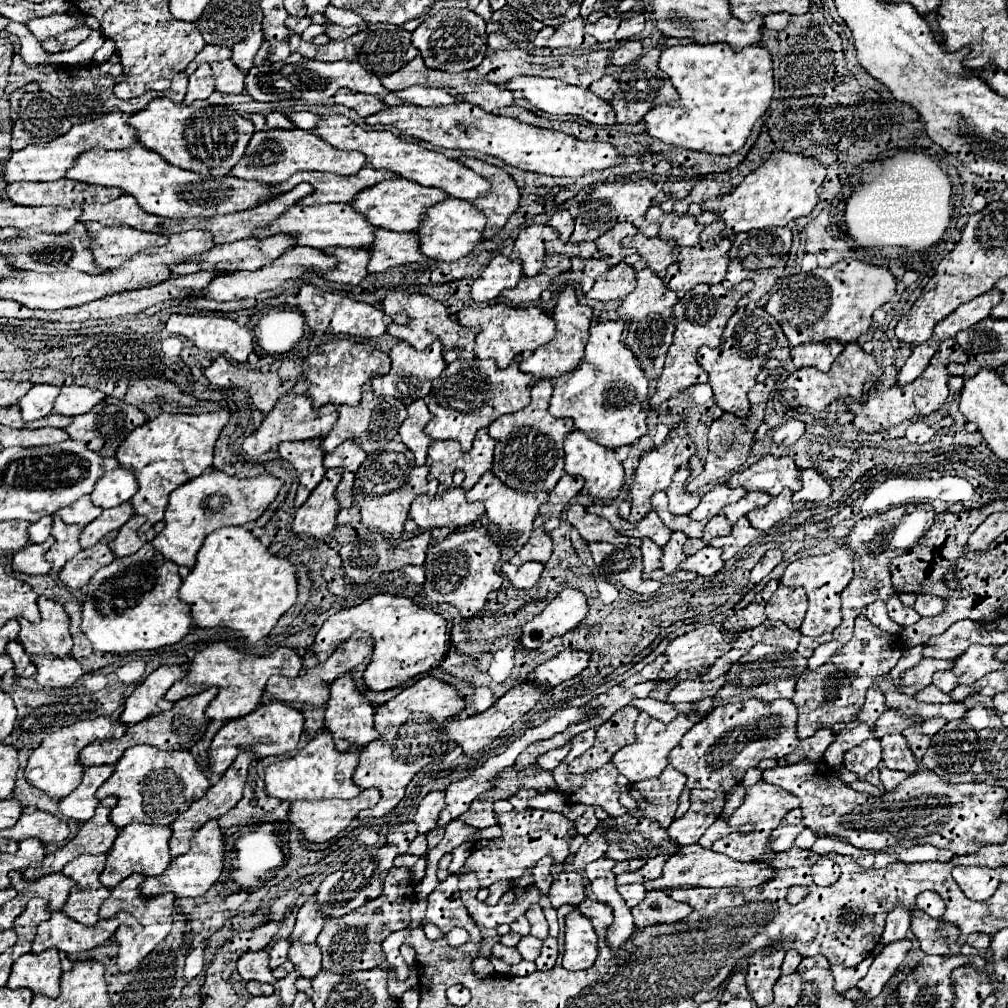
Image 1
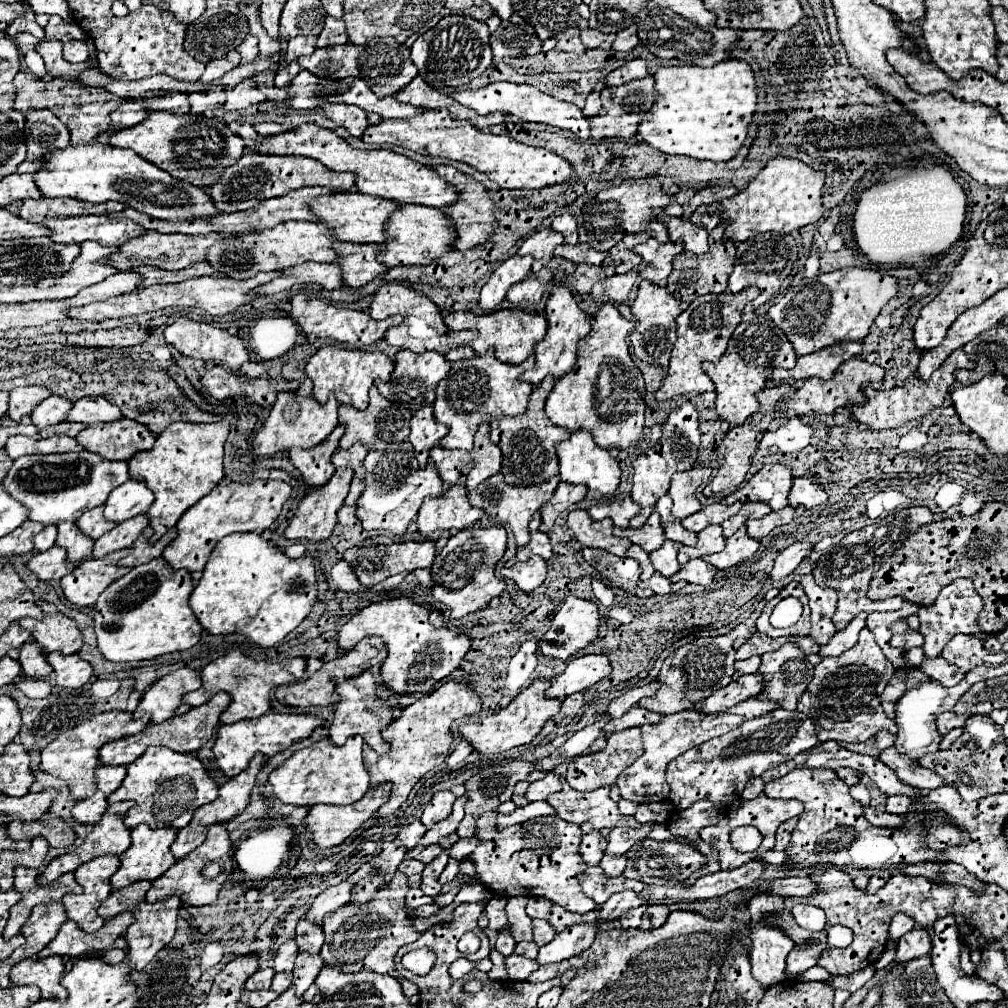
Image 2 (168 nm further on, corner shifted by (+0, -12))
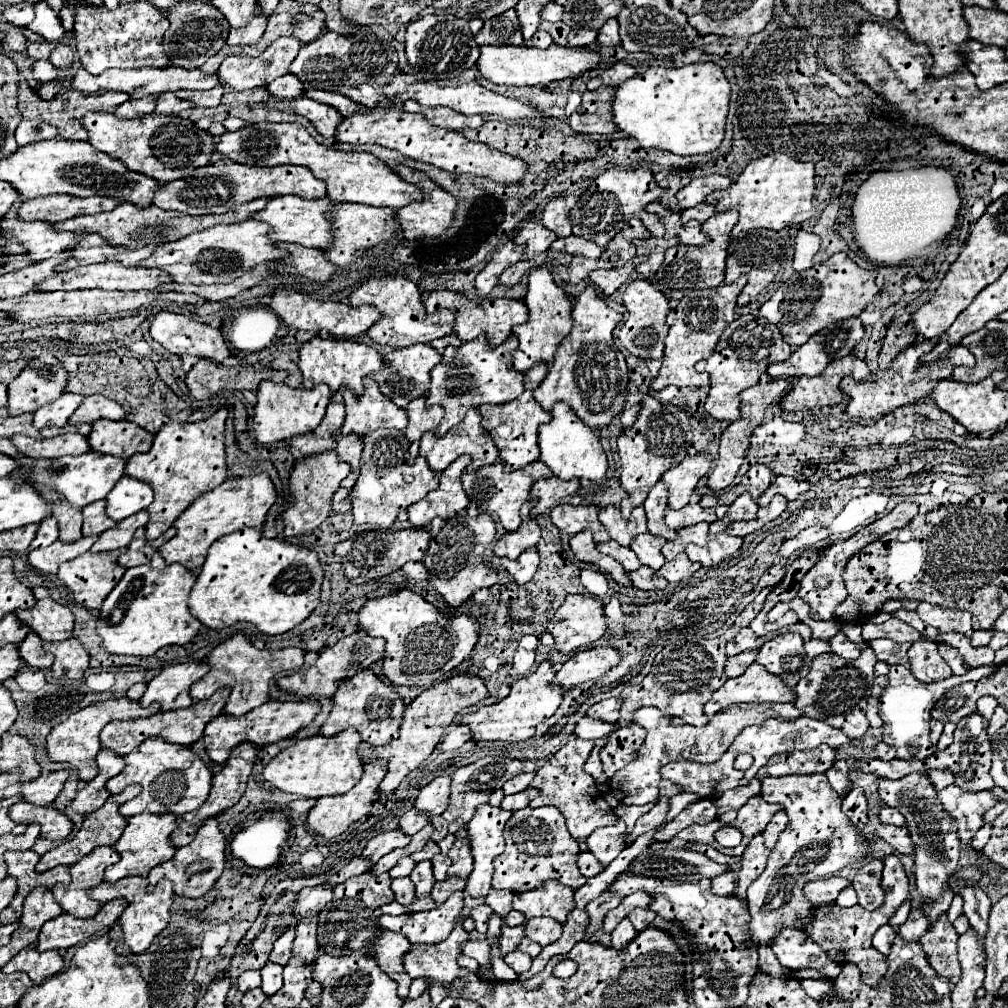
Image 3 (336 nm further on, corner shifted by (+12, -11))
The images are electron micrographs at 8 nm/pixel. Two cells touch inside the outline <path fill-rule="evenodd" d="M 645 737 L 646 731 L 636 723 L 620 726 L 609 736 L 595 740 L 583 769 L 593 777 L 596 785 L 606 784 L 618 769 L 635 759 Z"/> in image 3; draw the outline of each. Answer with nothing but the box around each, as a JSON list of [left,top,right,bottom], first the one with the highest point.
[[599,722,646,779],[583,737,608,784]]

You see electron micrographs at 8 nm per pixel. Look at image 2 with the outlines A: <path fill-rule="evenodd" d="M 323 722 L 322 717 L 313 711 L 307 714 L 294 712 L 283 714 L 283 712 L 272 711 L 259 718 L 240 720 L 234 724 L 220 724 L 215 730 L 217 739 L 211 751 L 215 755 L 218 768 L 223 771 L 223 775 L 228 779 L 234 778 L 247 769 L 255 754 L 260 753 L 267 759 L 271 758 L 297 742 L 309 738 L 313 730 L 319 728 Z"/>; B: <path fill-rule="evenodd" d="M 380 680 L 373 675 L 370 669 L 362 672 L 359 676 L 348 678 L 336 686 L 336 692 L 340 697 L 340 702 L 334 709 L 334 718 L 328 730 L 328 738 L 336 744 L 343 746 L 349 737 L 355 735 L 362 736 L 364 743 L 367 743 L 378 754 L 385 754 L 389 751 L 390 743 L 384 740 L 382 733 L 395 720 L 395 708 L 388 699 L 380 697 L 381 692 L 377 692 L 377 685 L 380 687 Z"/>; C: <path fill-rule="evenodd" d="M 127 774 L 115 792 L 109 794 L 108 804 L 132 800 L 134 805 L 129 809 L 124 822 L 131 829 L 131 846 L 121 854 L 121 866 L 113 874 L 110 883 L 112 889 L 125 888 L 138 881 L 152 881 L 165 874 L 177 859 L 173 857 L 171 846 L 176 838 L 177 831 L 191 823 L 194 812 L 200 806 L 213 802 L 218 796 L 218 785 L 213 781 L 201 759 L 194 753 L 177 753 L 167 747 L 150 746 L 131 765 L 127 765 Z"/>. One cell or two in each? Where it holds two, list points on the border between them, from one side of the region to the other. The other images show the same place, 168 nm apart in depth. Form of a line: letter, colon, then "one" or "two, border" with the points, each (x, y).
A: one
B: one
C: two, border (131, 829), (136, 825), (147, 823), (153, 828), (174, 827), (177, 830)

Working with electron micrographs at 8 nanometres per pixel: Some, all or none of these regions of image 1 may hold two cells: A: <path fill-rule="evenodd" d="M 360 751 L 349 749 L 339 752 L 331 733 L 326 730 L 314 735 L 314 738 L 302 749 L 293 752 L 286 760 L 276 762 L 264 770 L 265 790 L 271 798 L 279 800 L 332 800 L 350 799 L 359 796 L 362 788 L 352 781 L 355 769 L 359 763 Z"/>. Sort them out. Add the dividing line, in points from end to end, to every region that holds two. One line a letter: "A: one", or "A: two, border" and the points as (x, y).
A: one

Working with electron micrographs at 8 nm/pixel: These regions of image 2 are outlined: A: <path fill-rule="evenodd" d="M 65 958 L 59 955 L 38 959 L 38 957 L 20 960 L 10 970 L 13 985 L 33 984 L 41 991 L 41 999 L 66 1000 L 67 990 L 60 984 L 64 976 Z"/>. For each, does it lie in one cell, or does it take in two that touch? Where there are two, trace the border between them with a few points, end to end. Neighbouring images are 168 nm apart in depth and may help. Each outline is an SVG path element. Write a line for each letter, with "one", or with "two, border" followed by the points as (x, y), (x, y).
A: one

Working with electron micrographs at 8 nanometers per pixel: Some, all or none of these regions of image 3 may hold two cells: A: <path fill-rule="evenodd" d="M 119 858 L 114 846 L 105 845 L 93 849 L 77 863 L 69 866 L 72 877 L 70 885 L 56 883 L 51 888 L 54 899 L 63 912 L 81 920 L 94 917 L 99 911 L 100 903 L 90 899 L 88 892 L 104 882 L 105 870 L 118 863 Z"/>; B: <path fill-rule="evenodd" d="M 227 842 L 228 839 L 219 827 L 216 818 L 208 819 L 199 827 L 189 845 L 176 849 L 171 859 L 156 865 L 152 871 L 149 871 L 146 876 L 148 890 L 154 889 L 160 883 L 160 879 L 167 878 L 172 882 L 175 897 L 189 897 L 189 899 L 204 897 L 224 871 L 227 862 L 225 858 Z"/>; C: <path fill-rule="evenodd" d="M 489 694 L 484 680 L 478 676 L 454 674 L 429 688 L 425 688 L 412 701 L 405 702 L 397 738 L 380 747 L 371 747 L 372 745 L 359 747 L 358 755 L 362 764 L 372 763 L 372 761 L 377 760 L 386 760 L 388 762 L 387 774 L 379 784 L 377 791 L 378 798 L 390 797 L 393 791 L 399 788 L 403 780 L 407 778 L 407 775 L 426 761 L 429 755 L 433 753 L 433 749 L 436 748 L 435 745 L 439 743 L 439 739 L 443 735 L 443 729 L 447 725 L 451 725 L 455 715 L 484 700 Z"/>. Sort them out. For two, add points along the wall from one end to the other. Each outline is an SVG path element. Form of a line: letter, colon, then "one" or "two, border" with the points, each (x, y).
A: one
B: one
C: one

